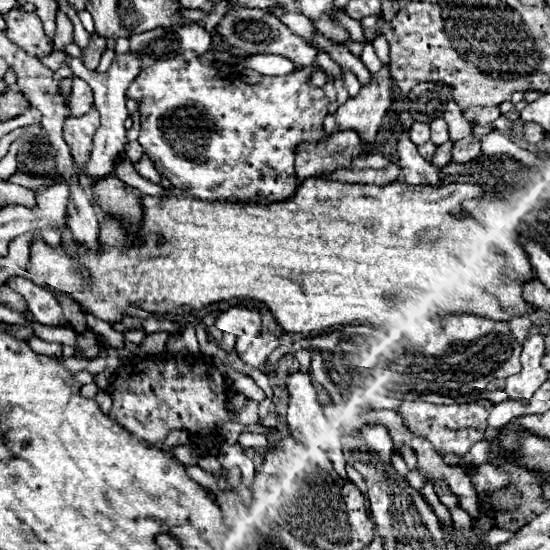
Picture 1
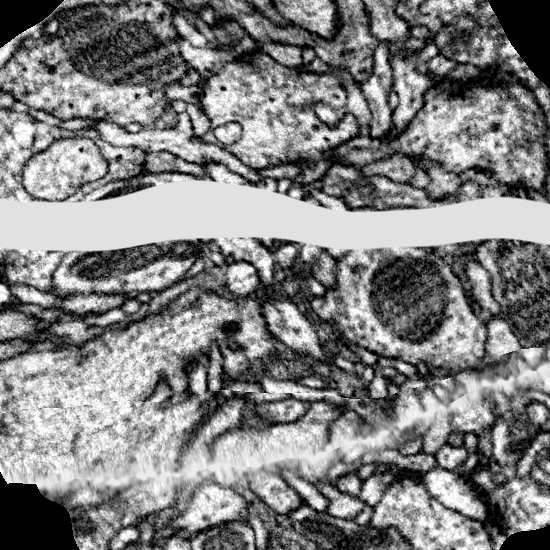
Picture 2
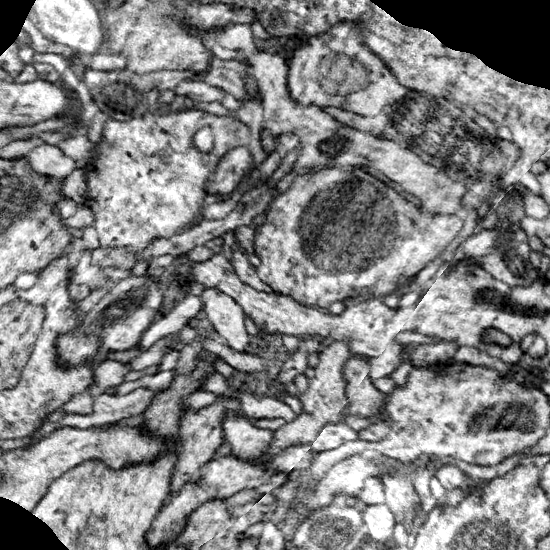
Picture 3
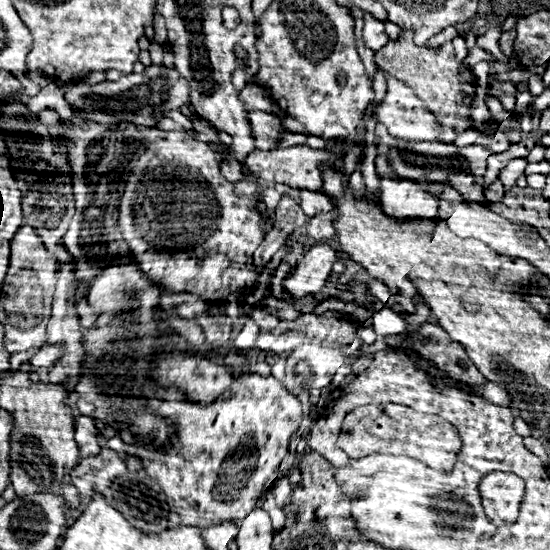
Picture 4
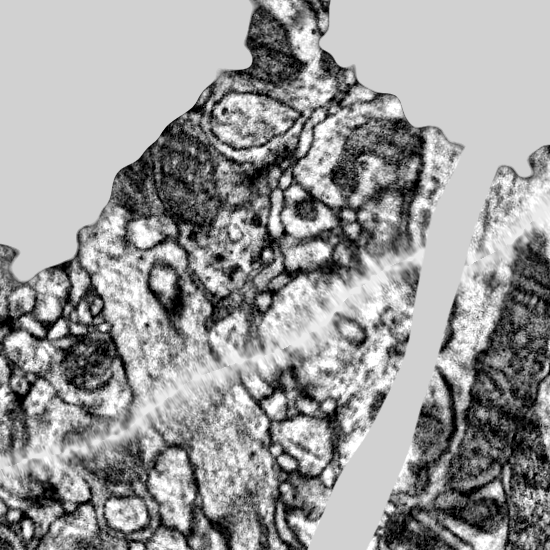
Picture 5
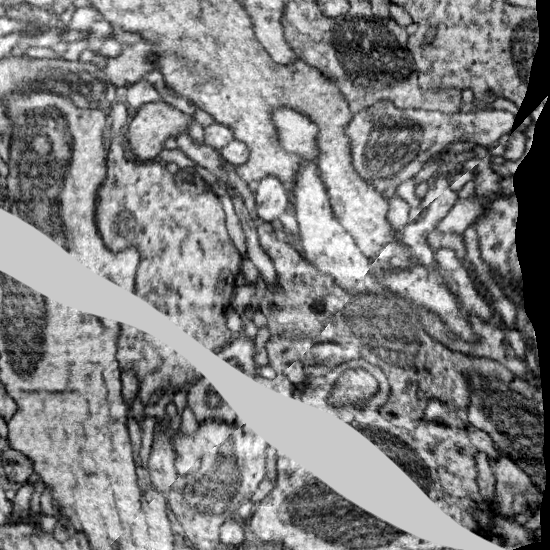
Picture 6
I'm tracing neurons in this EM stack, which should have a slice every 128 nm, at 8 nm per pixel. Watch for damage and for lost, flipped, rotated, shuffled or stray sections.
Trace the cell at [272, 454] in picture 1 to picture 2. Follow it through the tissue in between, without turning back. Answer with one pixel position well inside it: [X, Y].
[98, 60]

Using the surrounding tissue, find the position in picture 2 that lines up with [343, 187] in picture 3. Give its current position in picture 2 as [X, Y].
[424, 267]

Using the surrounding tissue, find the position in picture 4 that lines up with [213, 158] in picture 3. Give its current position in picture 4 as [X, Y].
[155, 386]

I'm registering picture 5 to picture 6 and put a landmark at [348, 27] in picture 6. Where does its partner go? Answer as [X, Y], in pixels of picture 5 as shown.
[118, 490]

